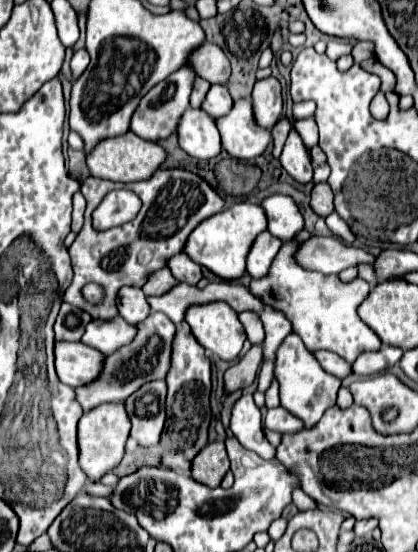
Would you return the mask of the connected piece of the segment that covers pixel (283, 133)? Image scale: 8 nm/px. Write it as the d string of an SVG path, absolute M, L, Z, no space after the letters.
M282 118L282 120L272 128L272 138L274 138L274 152L272 152L272 154L274 154L274 158L280 156L282 146L284 146L284 142L286 142L286 138L288 138L290 128L292 128L292 124L290 124L290 120L286 120L286 118Z

